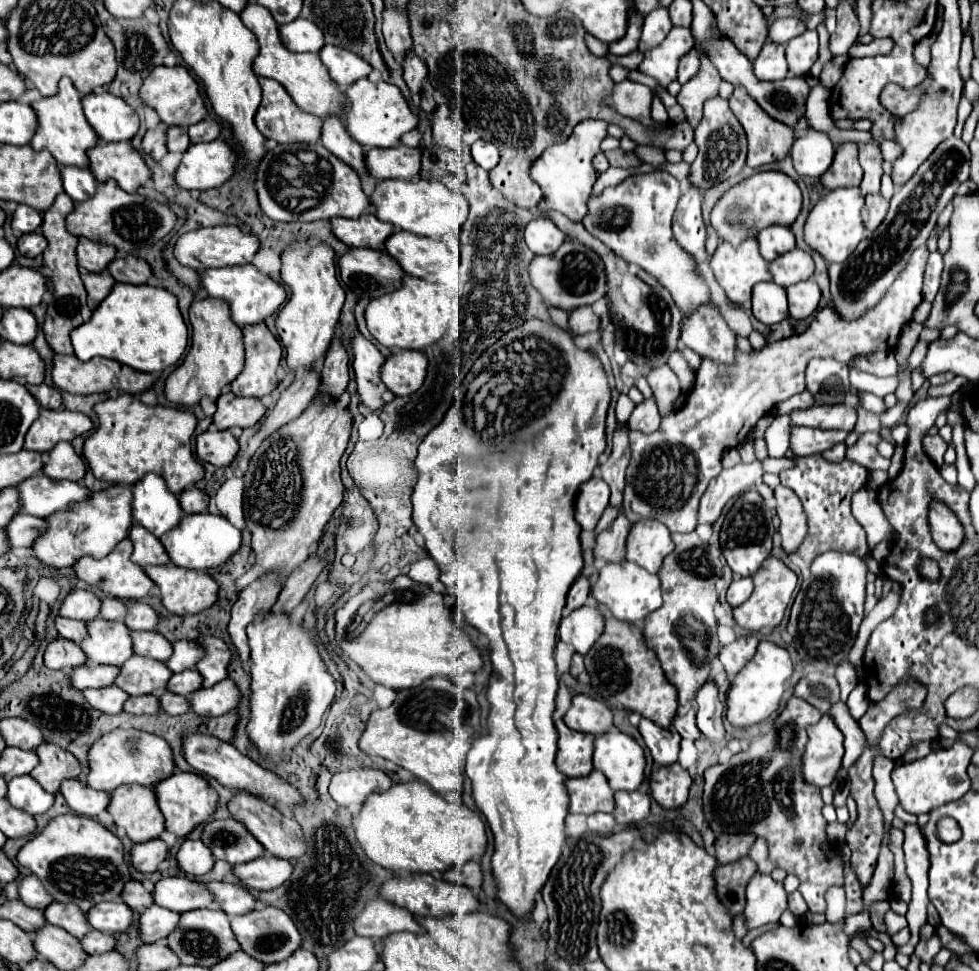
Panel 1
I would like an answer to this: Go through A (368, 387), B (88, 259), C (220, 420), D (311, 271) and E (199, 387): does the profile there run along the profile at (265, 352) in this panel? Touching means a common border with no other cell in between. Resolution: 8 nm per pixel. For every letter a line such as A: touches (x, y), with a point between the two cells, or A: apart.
A: apart
B: apart
C: touches (245, 396)
D: touches (279, 342)
E: touches (243, 355)

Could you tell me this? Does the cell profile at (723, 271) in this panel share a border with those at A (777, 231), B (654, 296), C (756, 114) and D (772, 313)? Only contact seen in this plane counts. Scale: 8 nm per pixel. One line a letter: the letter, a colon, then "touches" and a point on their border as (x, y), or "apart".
A: touches (760, 252)
B: apart
C: apart
D: touches (755, 285)

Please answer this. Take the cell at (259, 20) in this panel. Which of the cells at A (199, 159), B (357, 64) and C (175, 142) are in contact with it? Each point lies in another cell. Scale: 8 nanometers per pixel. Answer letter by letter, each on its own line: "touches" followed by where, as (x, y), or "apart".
A: apart
B: touches (328, 72)
C: apart

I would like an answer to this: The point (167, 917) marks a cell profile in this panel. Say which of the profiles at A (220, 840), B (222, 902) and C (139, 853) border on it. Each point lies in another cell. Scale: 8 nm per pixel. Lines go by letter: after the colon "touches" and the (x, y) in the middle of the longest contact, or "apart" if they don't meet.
A: apart
B: apart
C: apart

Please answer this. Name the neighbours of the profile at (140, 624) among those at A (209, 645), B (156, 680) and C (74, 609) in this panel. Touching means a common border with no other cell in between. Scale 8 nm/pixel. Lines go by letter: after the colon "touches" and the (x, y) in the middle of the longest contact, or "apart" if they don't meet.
A: apart
B: apart
C: apart

